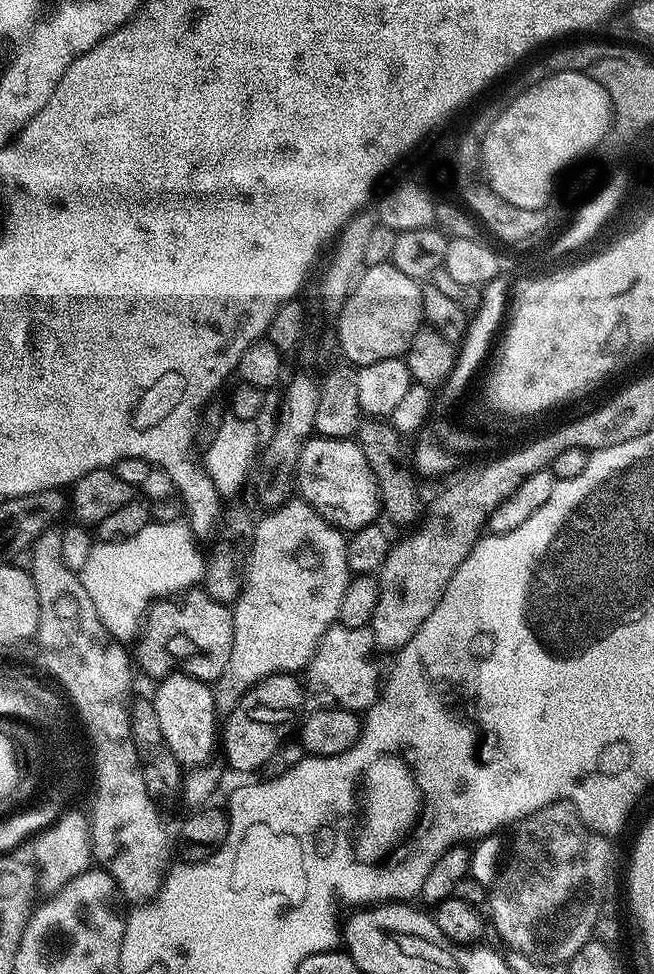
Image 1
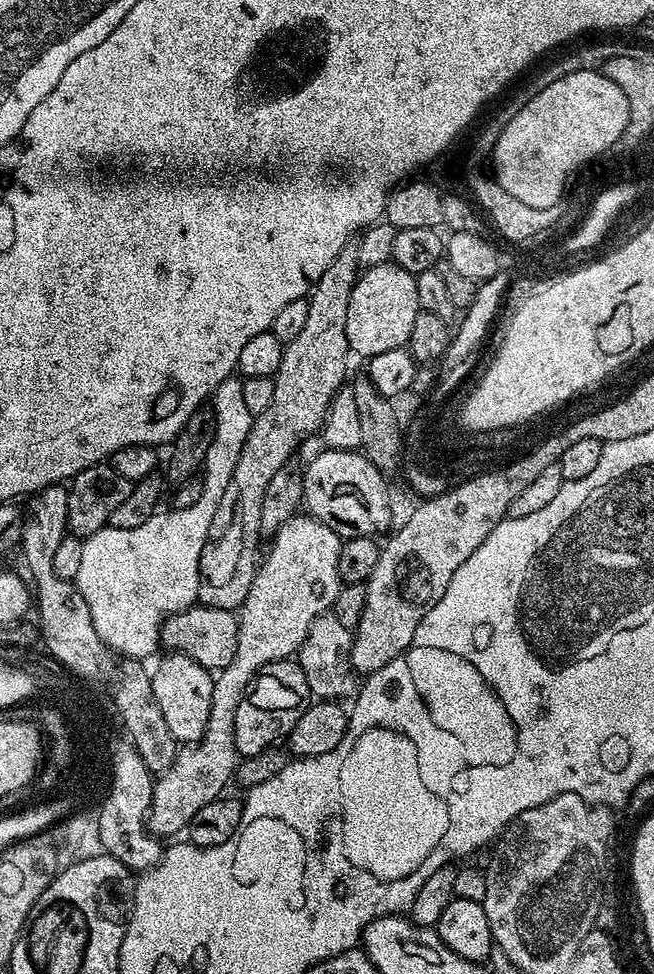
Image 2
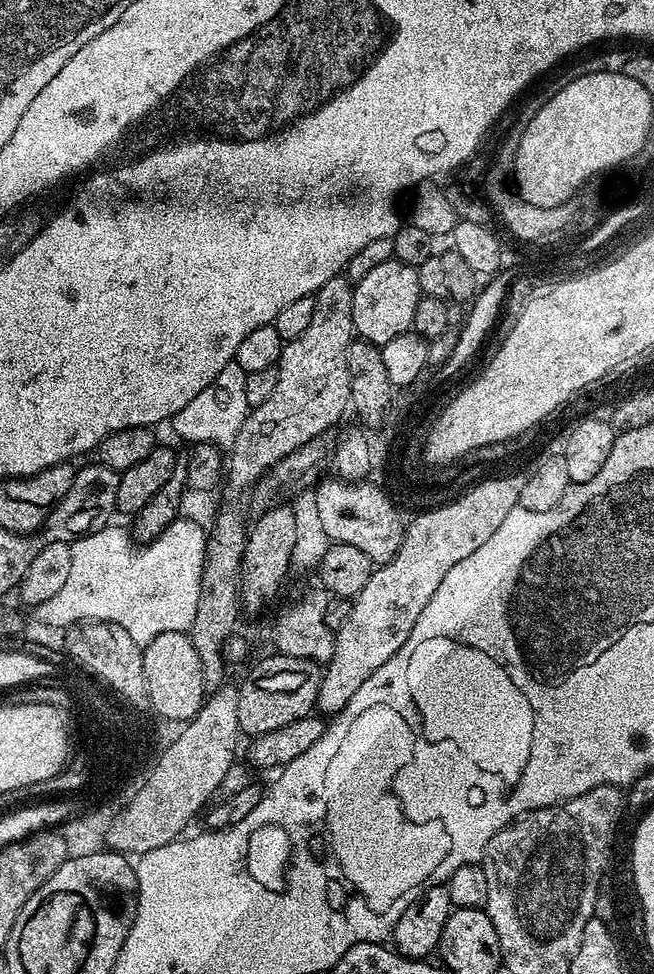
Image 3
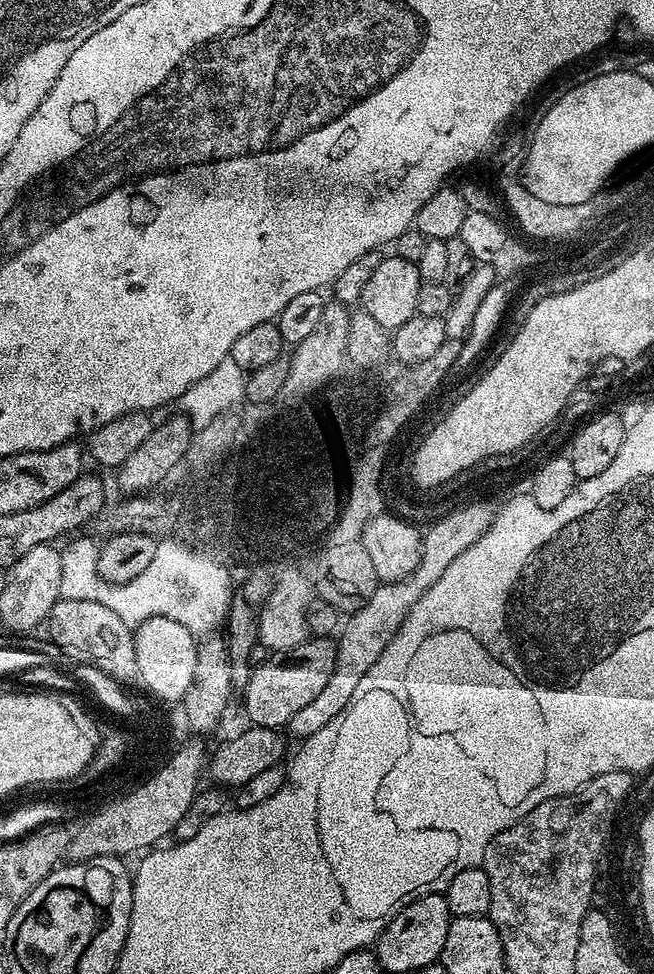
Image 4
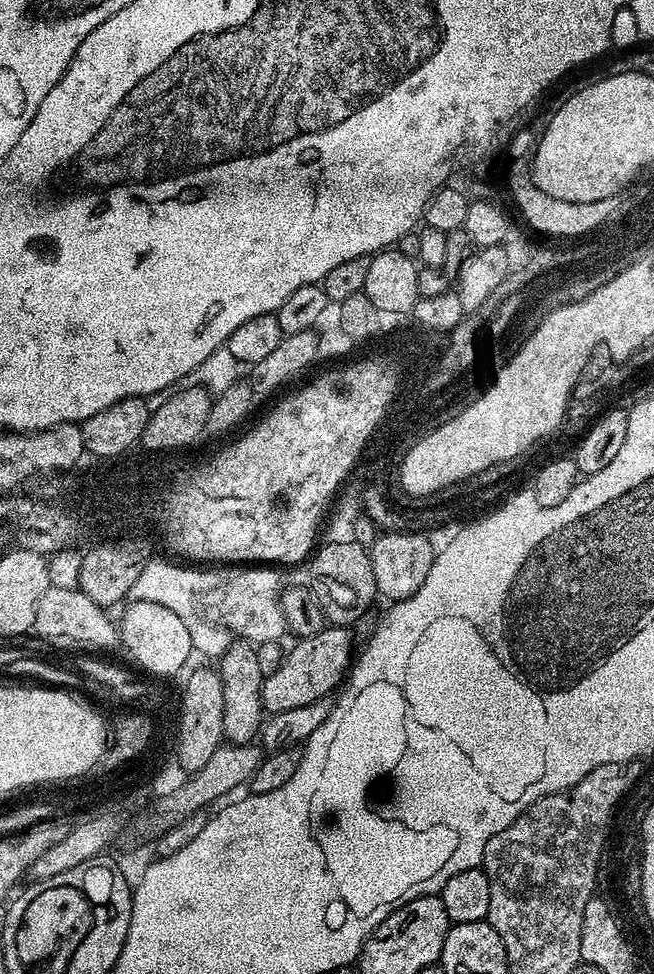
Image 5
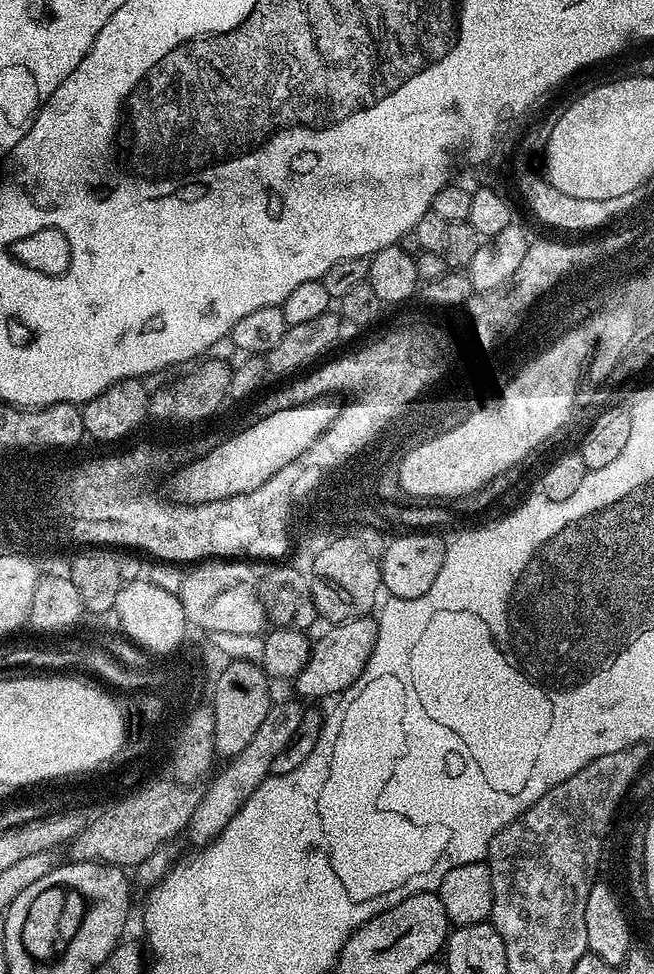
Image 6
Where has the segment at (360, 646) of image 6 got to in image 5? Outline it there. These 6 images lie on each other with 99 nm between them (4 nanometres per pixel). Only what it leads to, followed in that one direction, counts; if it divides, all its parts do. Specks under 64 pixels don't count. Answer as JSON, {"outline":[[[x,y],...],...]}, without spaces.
{"outline":[[[326,626],[318,634],[297,639],[296,645],[287,649],[276,672],[264,677],[262,702],[265,713],[310,706],[316,700],[331,697],[345,683],[354,663],[352,636],[348,632],[351,631],[344,626]]]}

